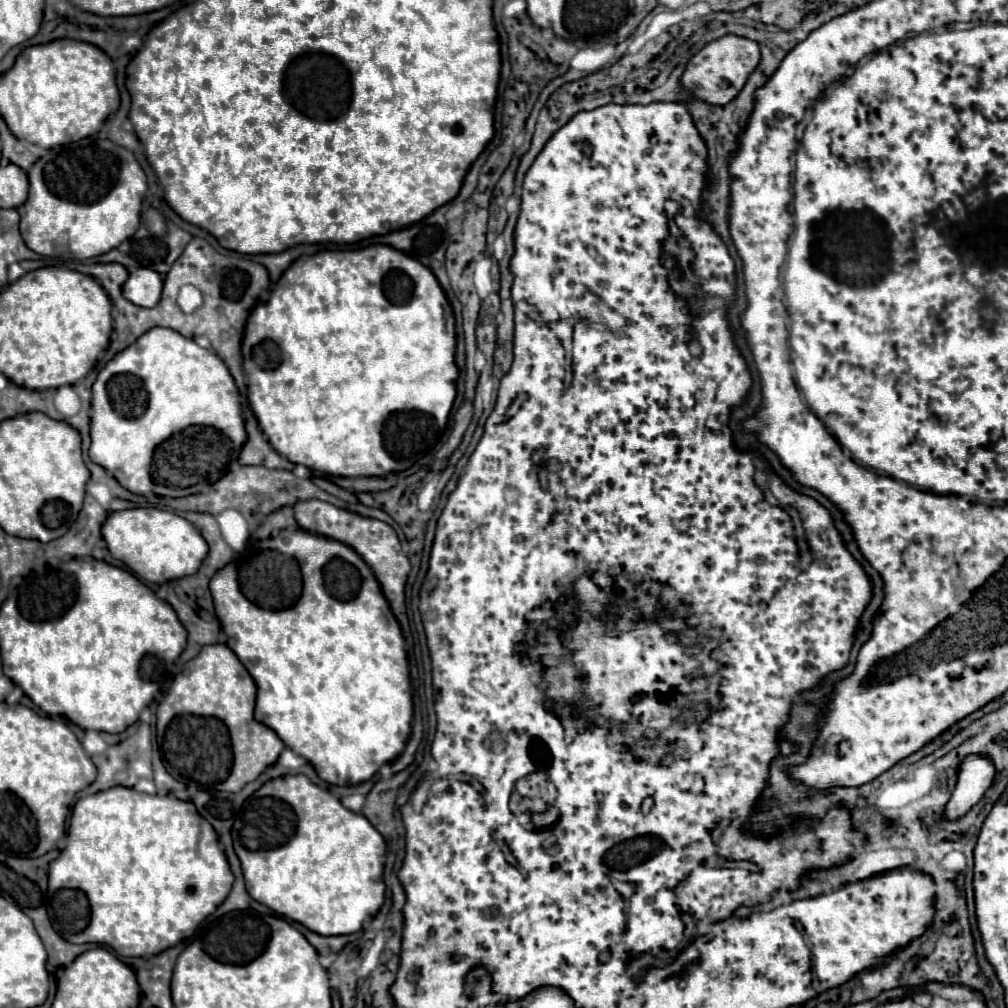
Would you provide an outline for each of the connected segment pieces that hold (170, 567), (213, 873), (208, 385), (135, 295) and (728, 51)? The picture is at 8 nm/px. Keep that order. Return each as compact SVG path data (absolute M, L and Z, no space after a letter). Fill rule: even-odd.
M155 507L115 511L103 523L101 533L107 541L109 553L123 561L137 577L149 583L167 583L195 575L209 551L207 541L193 523L179 517L177 513Z
M111 787L111 789L107 789L107 791L99 791L99 793L95 793L95 795L89 795L89 797L83 797L83 799L79 799L79 801L77 801L77 803L75 803L75 807L73 807L73 813L71 813L71 821L69 821L69 833L67 833L67 847L65 847L65 849L63 849L63 851L61 851L61 855L59 855L59 857L57 857L57 859L55 859L55 861L53 861L53 863L51 863L51 864L50 864L50 866L49 866L49 891L47 891L47 897L49 897L49 905L51 905L51 915L53 915L53 927L55 927L55 931L57 931L57 933L59 933L59 935L61 935L61 937L65 937L65 939L67 939L67 941L71 941L71 943L99 943L99 945L107 945L107 947L111 947L111 949L113 949L113 951L115 951L115 953L117 953L117 955L121 955L121 957L153 957L153 955L157 955L157 953L161 953L161 951L165 951L165 949L169 949L169 947L173 947L173 945L177 945L177 943L179 943L179 941L184 941L184 940L188 940L188 939L192 939L192 938L193 938L193 937L194 937L194 935L196 935L196 933L197 933L197 930L198 930L198 928L199 928L199 926L201 926L201 924L202 924L202 922L203 922L203 921L204 921L204 920L205 920L205 917L209 917L209 915L211 915L211 913L215 913L215 909L217 909L217 907L219 907L219 905L221 905L221 903L223 903L223 899L225 899L225 897L227 897L227 895L229 895L229 891L231 891L231 885L233 885L233 873L231 873L231 867L229 867L229 861L227 861L227 857L225 857L225 853L223 853L223 851L221 851L221 849L219 849L219 839L217 839L217 833L215 833L215 829L213 829L213 827L211 827L211 825L209 825L209 821L207 821L207 819L203 819L203 817L201 817L201 815L199 815L199 813L197 813L197 809L195 809L195 805L193 805L193 803L187 803L187 801L181 801L181 799L177 799L177 797L173 797L173 795L163 795L163 797L161 797L161 795L147 795L147 793L139 793L139 791L135 791L135 789L129 789L129 787ZM101 875L115 875L115 881L113 881L113 879L111 879L111 877L107 877L107 879L105 879L105 877L101 877ZM61 919L71 919L71 923L61 923ZM59 923L61 923L61 925L63 925L63 929L61 929L61 931L59 931Z
M153 327L145 335L141 335L131 347L123 349L121 353L117 353L99 371L97 381L93 383L91 409L93 409L93 413L91 413L91 447L89 447L91 461L101 465L101 467L105 467L107 471L111 471L121 487L125 487L127 491L137 493L137 495L155 493L155 495L161 495L161 497L187 497L187 495L203 493L227 473L229 463L233 459L237 459L243 443L247 441L247 431L245 431L245 423L243 423L243 417L241 417L239 389L237 389L227 365L223 363L223 359L217 357L215 353L209 353L207 349L199 347L193 339L187 339L181 333L177 333L173 329L165 329L165 327Z
M147 267L137 269L123 283L123 297L139 307L155 307L161 299L163 277Z
M725 35L721 39L707 43L697 55L691 57L685 73L681 75L681 87L705 103L725 105L731 99L735 99L737 93L743 89L747 77L757 67L759 59L761 59L759 45L755 41L735 35ZM713 71L717 71L717 75L713 75Z

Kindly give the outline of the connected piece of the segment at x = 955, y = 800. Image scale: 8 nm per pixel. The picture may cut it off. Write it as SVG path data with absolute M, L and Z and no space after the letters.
M967 755L957 771L957 787L947 805L947 817L957 819L967 813L993 783L995 765L989 755Z

